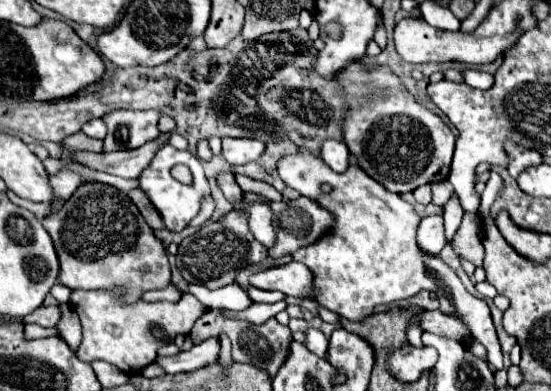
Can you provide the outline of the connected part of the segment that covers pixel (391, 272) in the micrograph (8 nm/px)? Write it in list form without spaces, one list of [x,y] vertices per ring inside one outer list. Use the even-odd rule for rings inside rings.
[[[299,148],[299,154],[285,156],[279,162],[279,176],[287,186],[313,198],[335,216],[331,232],[293,254],[293,260],[305,264],[315,274],[317,302],[321,306],[341,318],[363,320],[373,314],[377,306],[409,298],[419,290],[433,290],[441,302],[441,312],[459,318],[469,328],[471,338],[487,348],[489,364],[497,370],[503,366],[501,346],[485,300],[469,294],[457,274],[439,256],[419,254],[421,250],[417,250],[415,244],[415,230],[421,218],[411,204],[397,194],[387,192],[359,166],[349,166],[347,172],[339,174],[305,148]],[[323,182],[333,186],[331,194],[321,192],[319,186]]]

